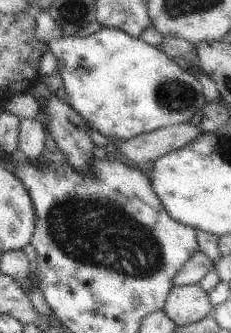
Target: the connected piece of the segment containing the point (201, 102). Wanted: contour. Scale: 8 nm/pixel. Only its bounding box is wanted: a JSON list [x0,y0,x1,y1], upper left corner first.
[48,27,207,140]

